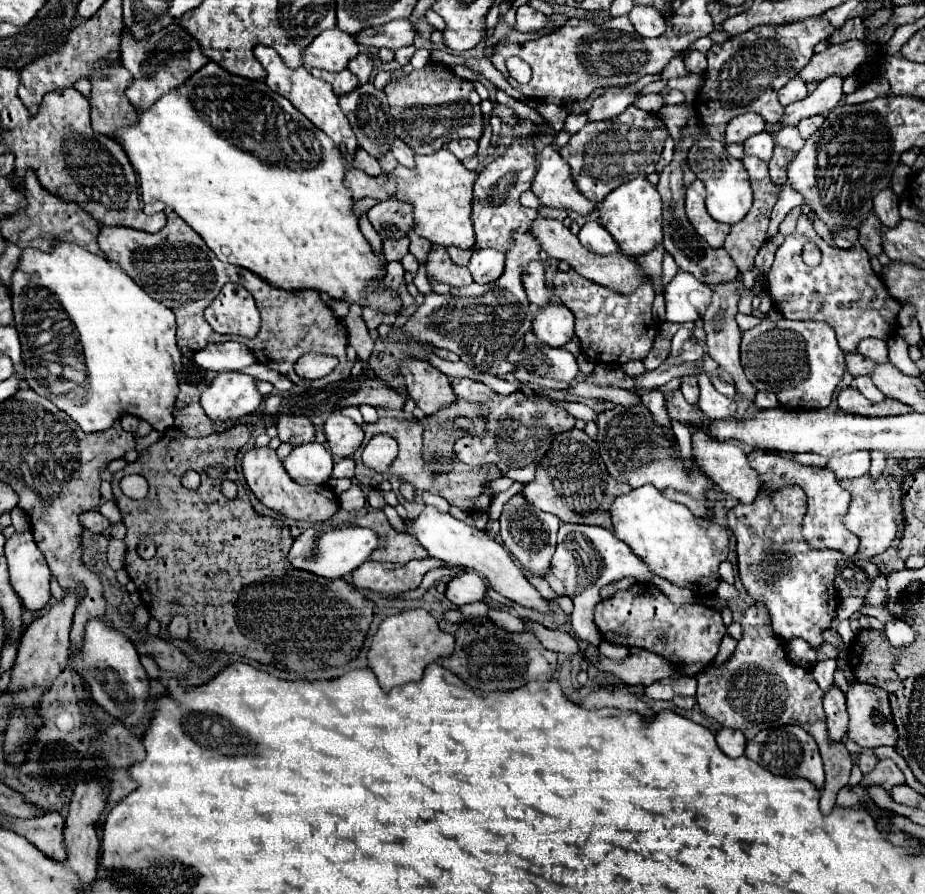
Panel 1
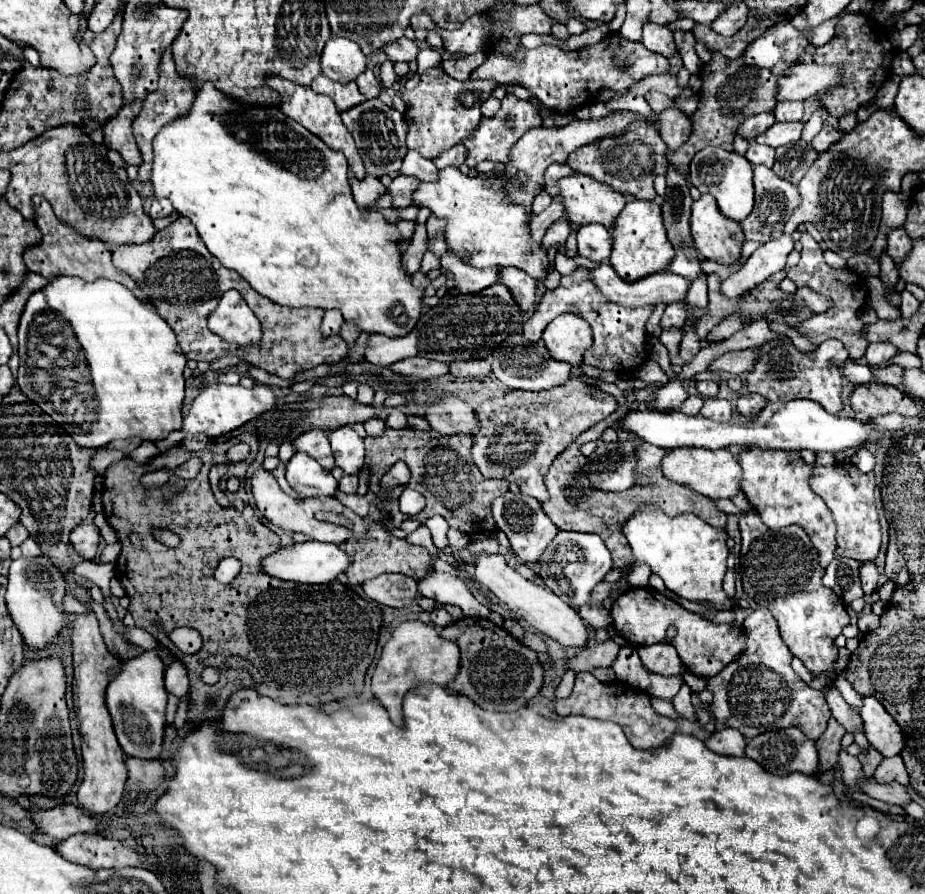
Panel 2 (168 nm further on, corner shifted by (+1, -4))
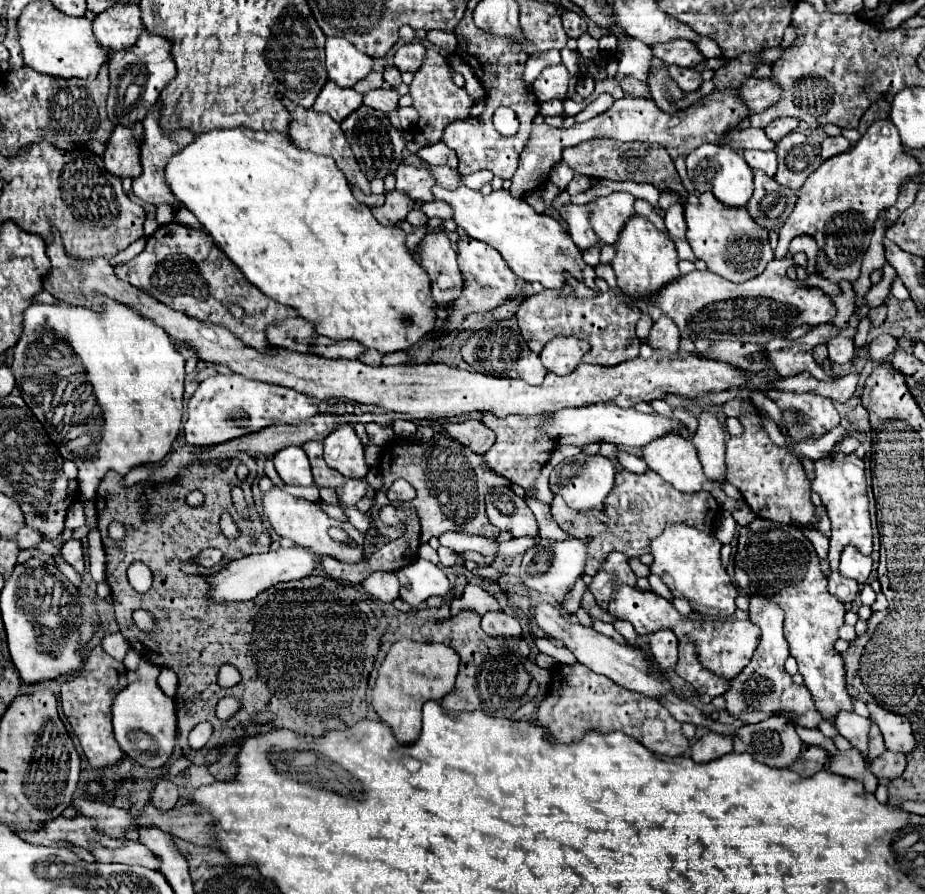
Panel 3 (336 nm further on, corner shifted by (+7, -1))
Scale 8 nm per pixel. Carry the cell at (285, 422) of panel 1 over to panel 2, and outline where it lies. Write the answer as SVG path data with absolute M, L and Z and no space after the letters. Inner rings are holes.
M311 429L311 431L301 433L301 435L293 441L293 447L295 447L297 451L303 451L303 453L315 457L315 459L319 461L319 465L323 465L323 467L329 469L329 471L335 467L335 461L333 461L333 453L331 453L327 435L325 435L321 429Z

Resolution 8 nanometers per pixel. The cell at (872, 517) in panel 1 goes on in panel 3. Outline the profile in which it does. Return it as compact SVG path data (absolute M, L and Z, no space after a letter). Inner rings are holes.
M829 454L821 460L815 462L815 474L817 478L813 480L811 488L813 492L817 492L823 500L823 506L827 508L827 514L831 518L831 548L829 548L829 564L835 570L839 566L839 554L841 550L853 542L853 546L857 546L859 552L863 554L871 554L871 542L873 542L873 534L871 534L871 520L869 520L869 502L867 502L867 482L865 482L865 472L863 472L863 460L857 458L855 454Z

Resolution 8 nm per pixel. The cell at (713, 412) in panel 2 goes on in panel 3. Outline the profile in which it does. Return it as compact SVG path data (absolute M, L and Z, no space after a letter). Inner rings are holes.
M701 412L697 434L691 440L699 452L705 476L713 482L725 482L725 430L717 416Z

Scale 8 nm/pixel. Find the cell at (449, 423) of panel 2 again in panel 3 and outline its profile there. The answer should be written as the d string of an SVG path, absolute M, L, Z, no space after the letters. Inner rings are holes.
M465 420L459 424L449 422L445 424L445 430L453 440L471 448L475 454L485 454L495 442L495 434L479 420Z

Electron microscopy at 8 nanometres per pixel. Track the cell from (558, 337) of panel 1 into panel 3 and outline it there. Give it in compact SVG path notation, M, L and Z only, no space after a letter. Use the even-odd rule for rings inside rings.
M557 336L553 342L549 342L549 346L543 348L539 358L549 372L565 376L579 366L581 358L587 352L589 352L589 342Z

